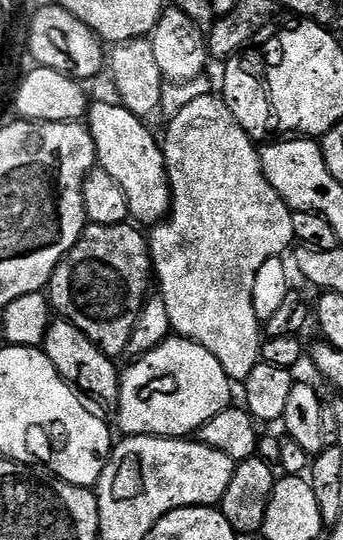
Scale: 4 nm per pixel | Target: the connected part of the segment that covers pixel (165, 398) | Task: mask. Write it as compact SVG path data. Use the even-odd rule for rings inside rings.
M173 335L138 357L141 358L129 370L121 373L119 414L121 413L122 434L185 439L196 434L211 419L215 419L215 415L230 408L232 401L229 400L233 397L234 386L223 371L219 359L215 359L215 355L207 351L207 347Z

